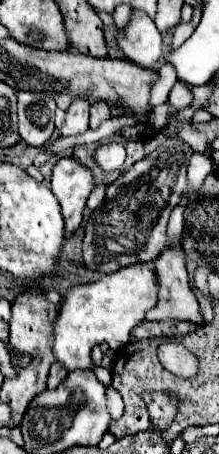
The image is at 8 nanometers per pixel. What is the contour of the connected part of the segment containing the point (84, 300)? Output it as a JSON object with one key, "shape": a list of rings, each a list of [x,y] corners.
{"shape":[[[144,263],[122,267],[102,279],[66,289],[58,315],[54,319],[54,355],[66,371],[90,369],[92,347],[108,343],[114,351],[130,341],[130,331],[144,319],[144,313],[156,305],[156,275]]]}

